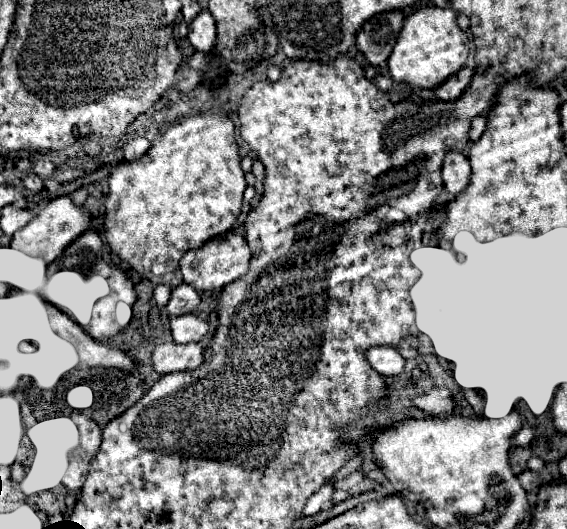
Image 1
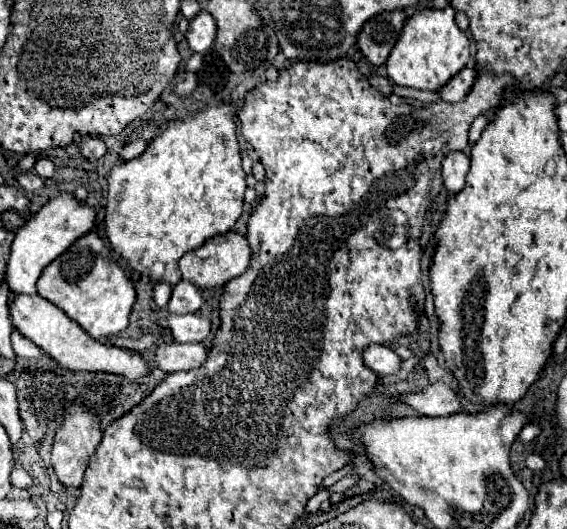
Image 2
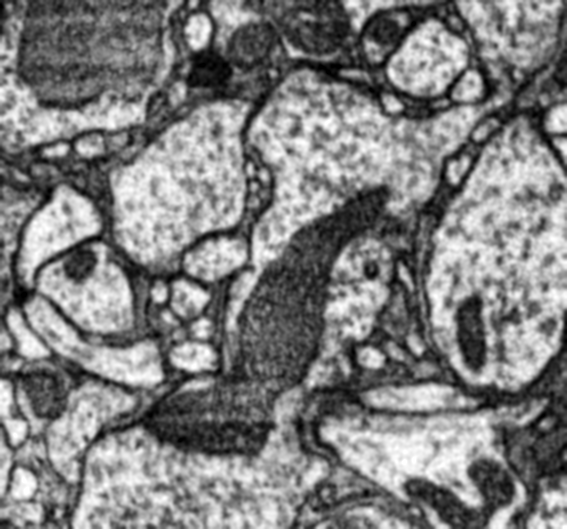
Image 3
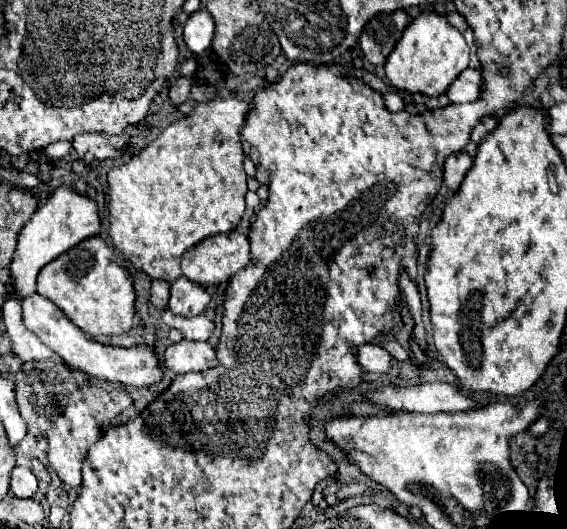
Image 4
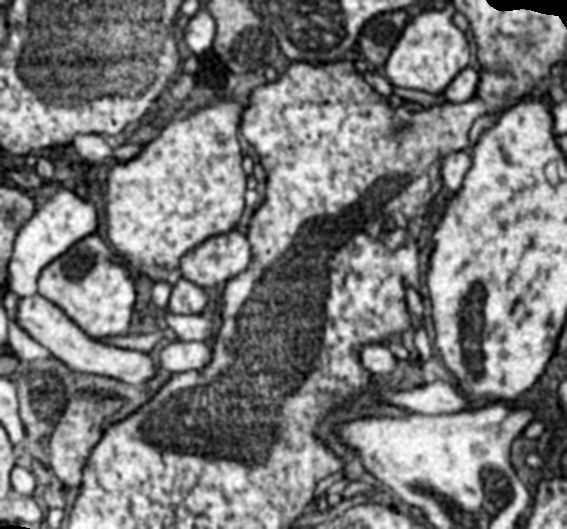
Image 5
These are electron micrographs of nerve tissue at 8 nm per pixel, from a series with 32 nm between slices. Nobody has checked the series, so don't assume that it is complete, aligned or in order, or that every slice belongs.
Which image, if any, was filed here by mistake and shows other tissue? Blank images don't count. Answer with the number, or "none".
none

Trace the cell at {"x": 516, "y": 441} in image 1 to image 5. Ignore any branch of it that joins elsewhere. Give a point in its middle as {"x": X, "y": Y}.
{"x": 533, "y": 431}

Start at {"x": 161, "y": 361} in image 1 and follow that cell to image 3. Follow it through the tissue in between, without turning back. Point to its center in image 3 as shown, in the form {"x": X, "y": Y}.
{"x": 191, "y": 357}

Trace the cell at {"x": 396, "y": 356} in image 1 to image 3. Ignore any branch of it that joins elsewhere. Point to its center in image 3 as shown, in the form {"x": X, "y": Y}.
{"x": 369, "y": 357}

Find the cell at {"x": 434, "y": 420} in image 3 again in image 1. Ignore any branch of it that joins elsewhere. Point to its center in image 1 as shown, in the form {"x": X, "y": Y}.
{"x": 459, "y": 468}

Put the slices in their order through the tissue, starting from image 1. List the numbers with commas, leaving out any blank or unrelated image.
1, 2, 5, 4, 3

